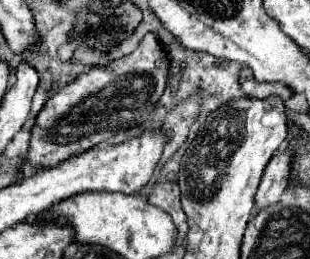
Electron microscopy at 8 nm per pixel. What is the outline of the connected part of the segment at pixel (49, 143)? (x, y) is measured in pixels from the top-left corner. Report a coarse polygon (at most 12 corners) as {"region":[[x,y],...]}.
{"region":[[149,32],[45,102],[23,162],[51,168],[143,124],[167,86]]}

